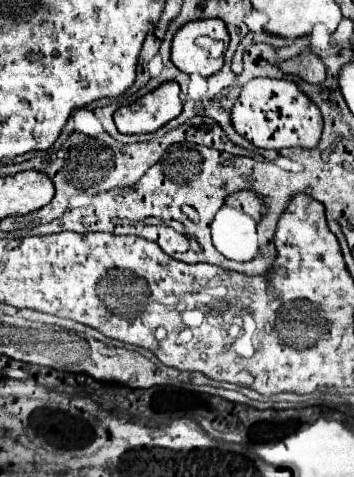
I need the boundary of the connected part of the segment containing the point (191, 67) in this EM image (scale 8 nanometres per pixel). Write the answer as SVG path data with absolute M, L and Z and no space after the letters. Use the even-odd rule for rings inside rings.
M219 18L193 20L193 22L187 22L175 34L173 48L171 48L171 60L181 72L201 74L207 78L223 68L223 58L211 58L211 54L205 48L197 46L195 40L201 36L229 42L229 32L227 32L227 26L223 20L219 20Z

